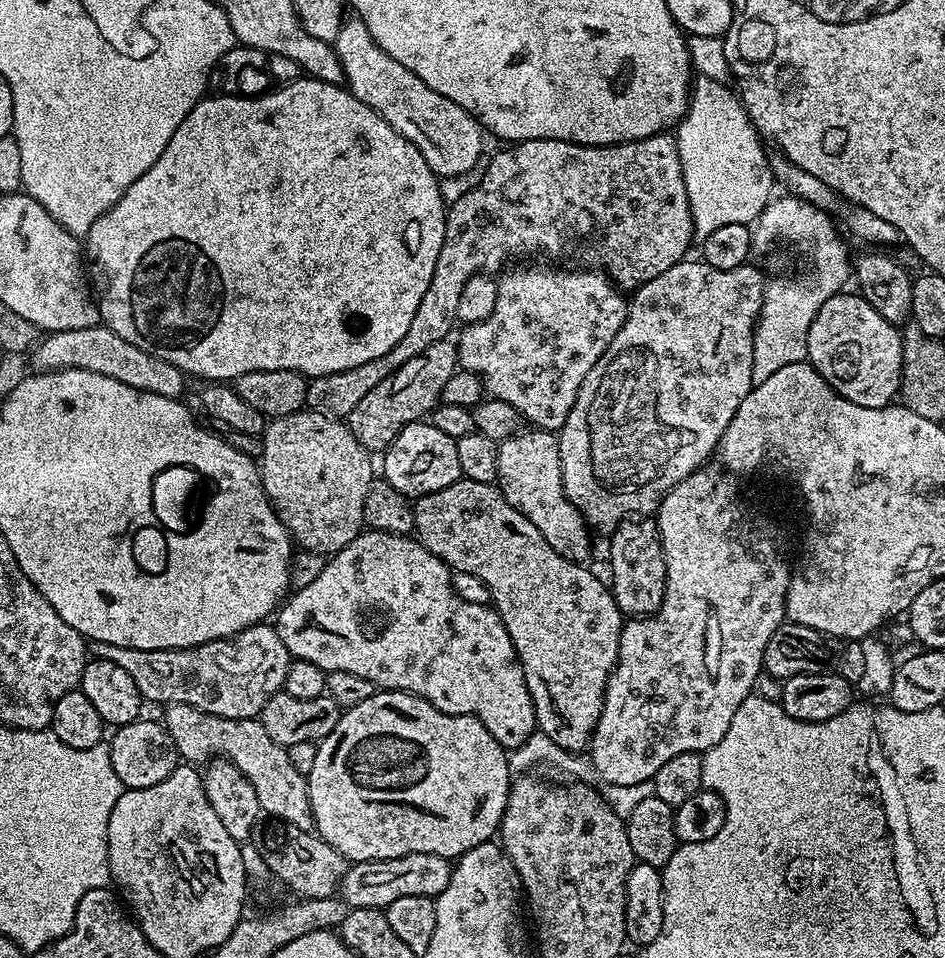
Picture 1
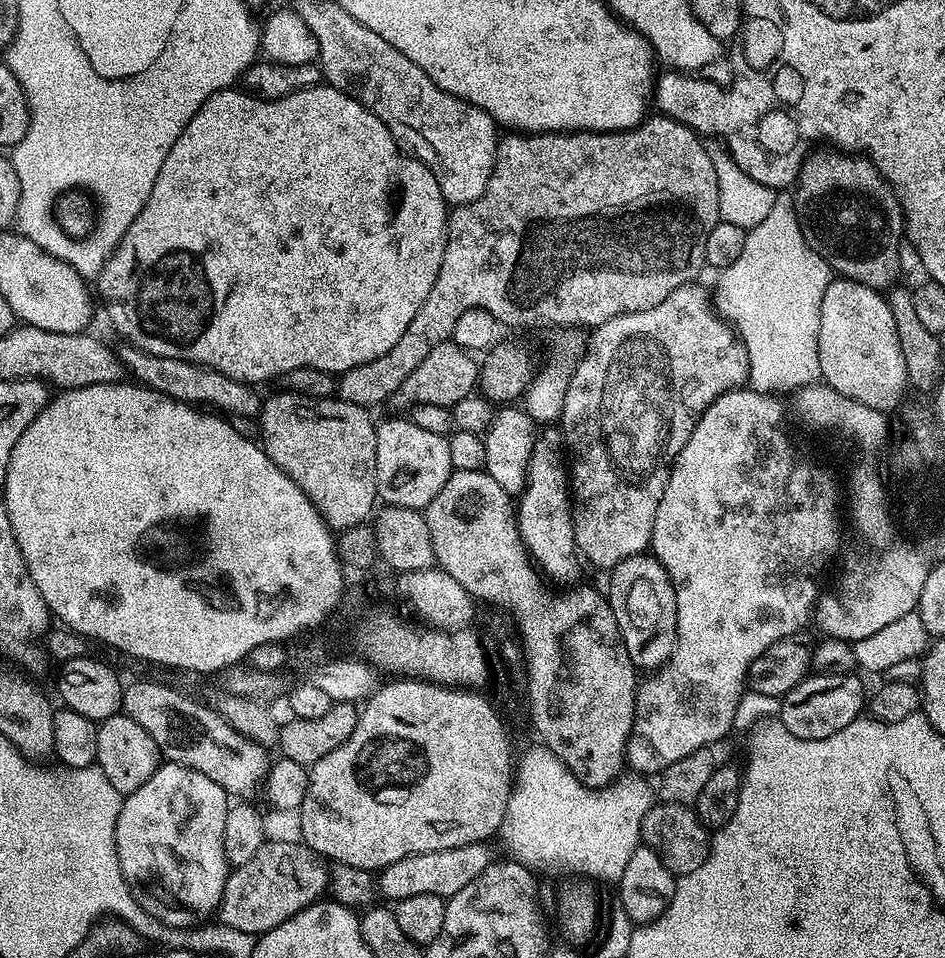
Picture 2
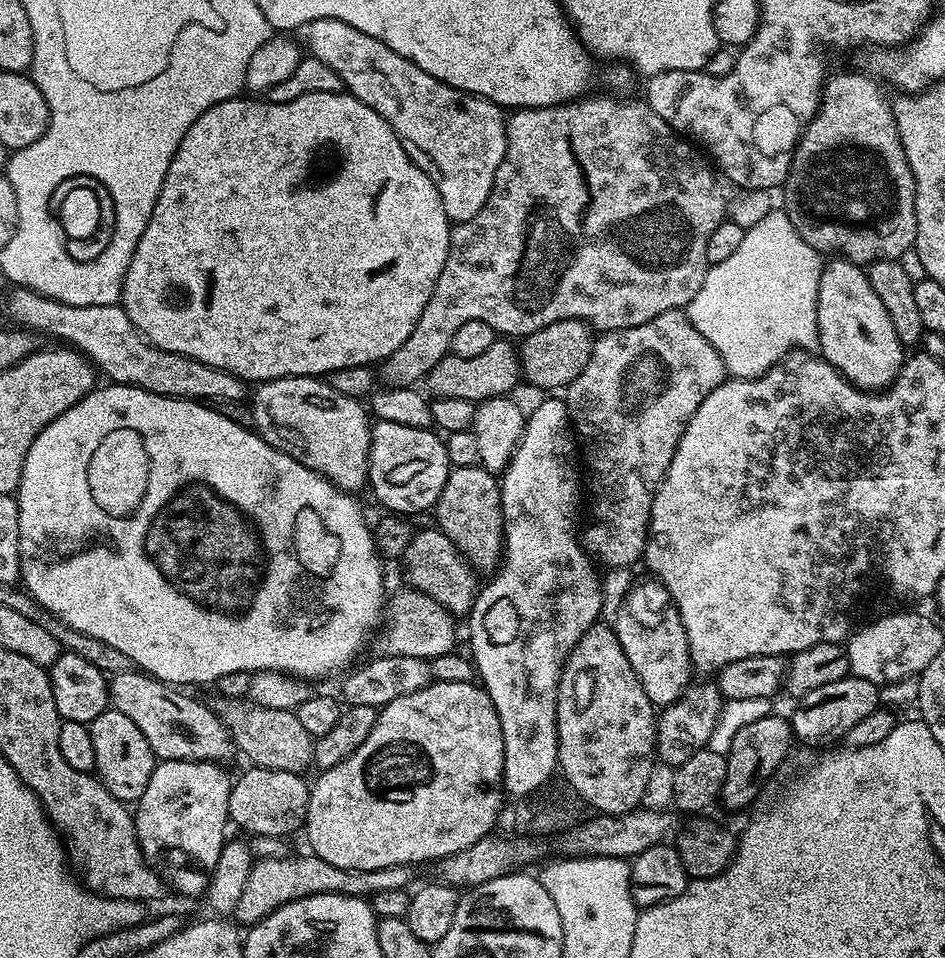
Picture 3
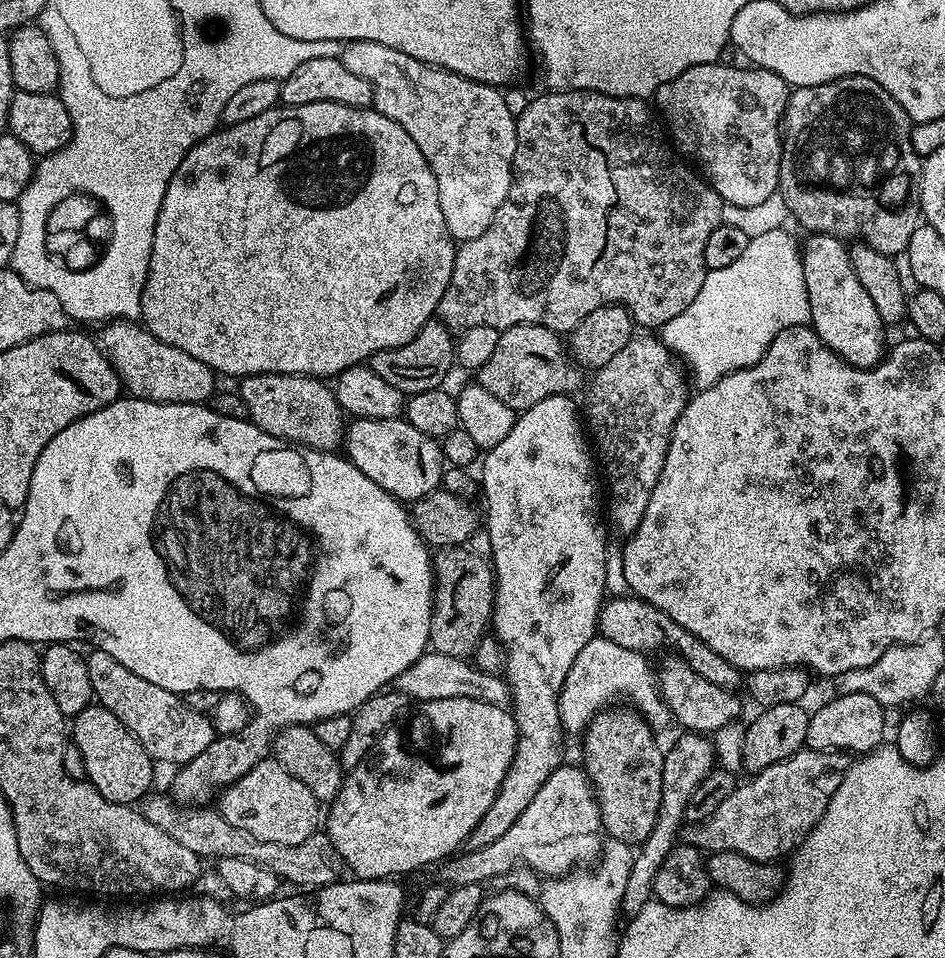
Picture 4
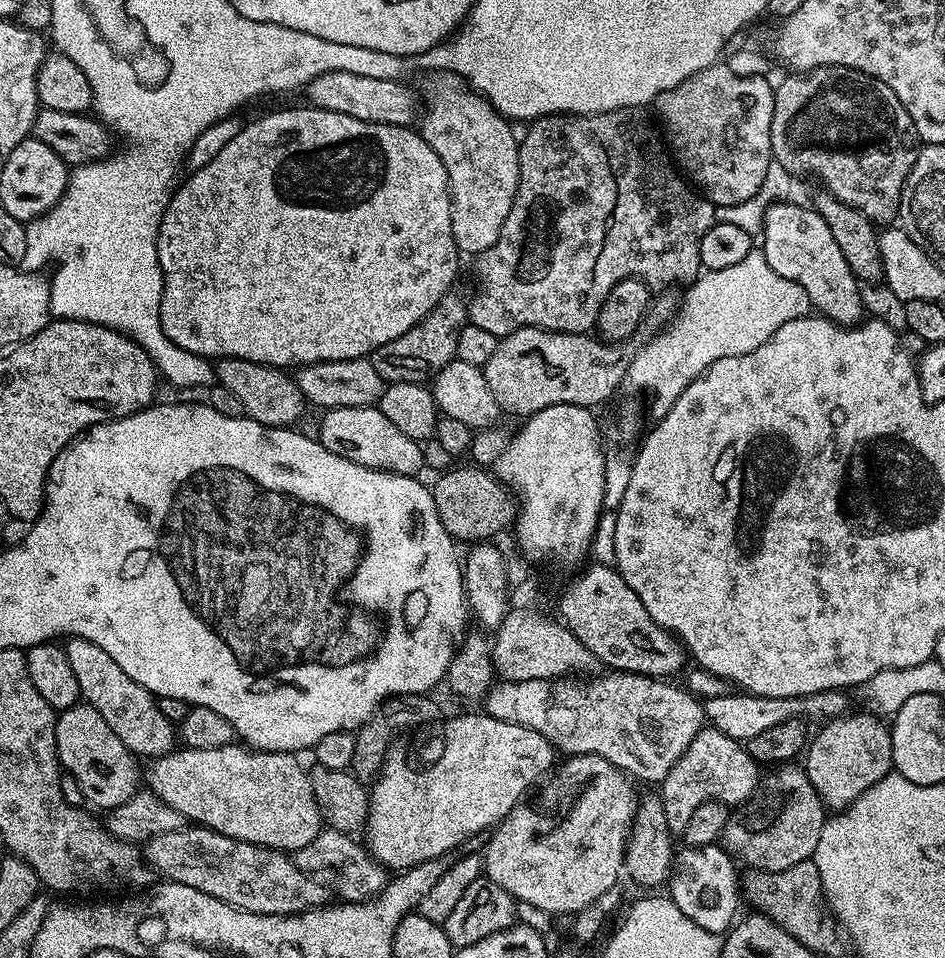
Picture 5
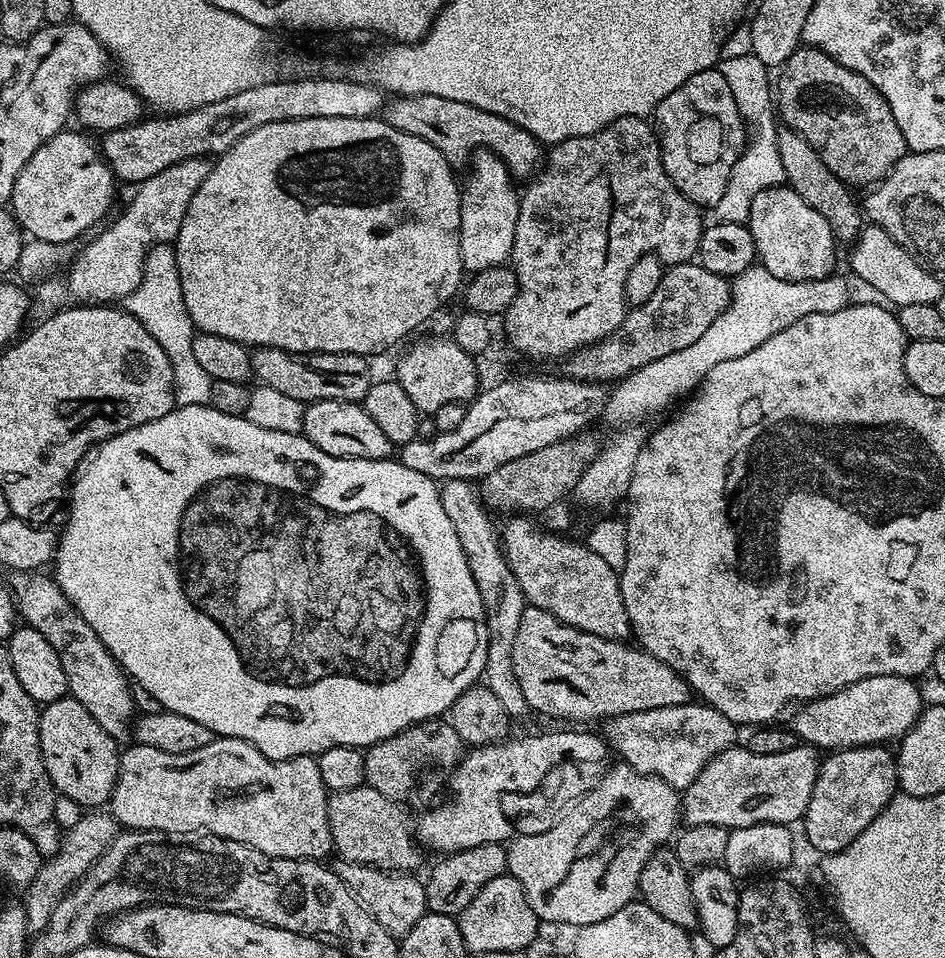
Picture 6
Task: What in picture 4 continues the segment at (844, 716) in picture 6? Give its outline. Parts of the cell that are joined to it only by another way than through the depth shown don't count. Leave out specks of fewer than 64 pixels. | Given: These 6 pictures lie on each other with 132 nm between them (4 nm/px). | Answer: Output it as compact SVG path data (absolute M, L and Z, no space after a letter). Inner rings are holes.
M675 654L663 657L660 668L655 669L656 684L660 687L660 694L664 704L668 707L671 719L681 724L681 729L701 734L713 734L719 728L732 724L740 716L740 700L736 692L727 692L711 682L706 682L702 674L690 670L688 663Z

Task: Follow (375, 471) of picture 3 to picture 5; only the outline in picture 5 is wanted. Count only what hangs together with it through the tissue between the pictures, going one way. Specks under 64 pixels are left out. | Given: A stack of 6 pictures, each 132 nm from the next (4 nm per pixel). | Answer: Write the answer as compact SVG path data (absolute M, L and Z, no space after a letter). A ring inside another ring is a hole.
M379 407L329 408L321 416L324 417L320 420L318 439L322 446L326 446L326 450L330 450L330 454L338 454L358 466L377 468L379 472L393 472L399 476L416 476L424 468L424 450L421 441L406 438L406 434L402 434L402 430L398 430L398 426L394 426L394 422L390 422L390 418L386 418L386 414L382 414Z

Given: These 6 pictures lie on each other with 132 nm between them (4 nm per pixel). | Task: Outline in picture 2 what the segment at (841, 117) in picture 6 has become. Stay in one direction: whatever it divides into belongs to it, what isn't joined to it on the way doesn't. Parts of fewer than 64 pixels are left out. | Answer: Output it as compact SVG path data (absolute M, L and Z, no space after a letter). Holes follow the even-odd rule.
M836 150L824 151L828 152L816 152L809 160L805 159L803 161L799 177L794 185L796 216L800 223L800 230L805 236L806 242L829 264L837 277L845 280L853 280L867 288L875 288L877 290L891 289L899 281L896 279L900 276L900 240L902 244L902 237L906 232L904 227L904 211L900 208L900 198L893 192L891 186L885 182L879 170L865 157L859 154L841 154Z

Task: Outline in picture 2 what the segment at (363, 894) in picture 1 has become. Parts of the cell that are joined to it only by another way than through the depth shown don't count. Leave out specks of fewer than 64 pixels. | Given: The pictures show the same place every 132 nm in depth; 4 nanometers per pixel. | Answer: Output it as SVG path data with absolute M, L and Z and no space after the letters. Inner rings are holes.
M482 843L410 854L390 866L379 869L379 895L384 895L388 902L395 902L402 898L411 898L413 894L438 894L445 898L458 894L458 890L470 886L470 882L474 882L474 878L478 878L478 874L482 874L482 870L486 870L486 866L493 863L494 856L488 853L488 847L487 843Z

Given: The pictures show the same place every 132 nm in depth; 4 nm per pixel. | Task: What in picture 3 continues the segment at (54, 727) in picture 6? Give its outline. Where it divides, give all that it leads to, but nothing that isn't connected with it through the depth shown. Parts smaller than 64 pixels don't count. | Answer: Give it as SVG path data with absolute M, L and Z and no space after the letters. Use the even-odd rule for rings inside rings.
M109 707L108 711L98 714L88 725L90 739L94 741L95 775L114 794L114 798L125 802L139 800L146 790L146 782L150 782L150 774L158 763L158 758L152 753L150 742L146 742L146 734L126 718L116 708Z

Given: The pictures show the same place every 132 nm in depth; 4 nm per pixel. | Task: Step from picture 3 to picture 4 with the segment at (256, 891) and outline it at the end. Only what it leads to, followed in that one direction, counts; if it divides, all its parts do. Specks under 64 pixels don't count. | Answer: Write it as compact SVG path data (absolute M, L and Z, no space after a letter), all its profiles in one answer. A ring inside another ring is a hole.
M561 766L550 774L550 778L546 778L546 782L542 782L542 790L534 794L530 806L522 810L518 822L514 822L514 826L510 826L510 830L506 830L498 842L449 856L439 865L439 879L448 886L483 885L484 880L506 875L516 863L541 872L544 878L566 876L581 866L594 864L601 847L600 807L596 793L588 783L588 773L580 766Z

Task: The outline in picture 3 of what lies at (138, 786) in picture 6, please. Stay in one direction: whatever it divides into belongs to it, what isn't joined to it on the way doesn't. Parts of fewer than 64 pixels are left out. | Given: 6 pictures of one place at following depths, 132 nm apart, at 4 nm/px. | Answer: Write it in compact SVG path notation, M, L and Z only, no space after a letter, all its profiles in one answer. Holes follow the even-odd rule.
M269 768L247 769L239 777L235 777L228 803L228 814L233 825L236 824L257 836L291 837L291 832L299 833L304 826L308 809L309 785L304 784L305 777L286 770L270 770Z

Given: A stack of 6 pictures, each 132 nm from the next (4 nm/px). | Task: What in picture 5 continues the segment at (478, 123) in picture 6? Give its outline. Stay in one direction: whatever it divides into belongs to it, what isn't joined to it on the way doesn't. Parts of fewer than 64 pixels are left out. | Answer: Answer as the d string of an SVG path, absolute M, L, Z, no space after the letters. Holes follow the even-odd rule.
M334 70L318 74L318 78L306 85L307 103L334 114L350 114L350 118L358 118L362 122L408 126L417 119L418 96L403 84L400 80L361 78L358 74L346 74L346 70Z

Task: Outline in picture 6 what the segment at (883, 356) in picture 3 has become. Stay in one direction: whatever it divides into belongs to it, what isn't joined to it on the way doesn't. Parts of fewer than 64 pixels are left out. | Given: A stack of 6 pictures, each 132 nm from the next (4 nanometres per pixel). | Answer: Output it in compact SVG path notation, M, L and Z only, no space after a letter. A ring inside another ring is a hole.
M775 186L755 194L753 201L750 202L750 214L746 226L754 238L759 263L766 270L770 270L770 274L774 274L774 278L821 280L833 275L835 268L832 267L836 264L838 241L832 235L830 226L826 226L826 218L822 218L822 214L818 214L818 210L814 210L814 206L807 204L793 188Z

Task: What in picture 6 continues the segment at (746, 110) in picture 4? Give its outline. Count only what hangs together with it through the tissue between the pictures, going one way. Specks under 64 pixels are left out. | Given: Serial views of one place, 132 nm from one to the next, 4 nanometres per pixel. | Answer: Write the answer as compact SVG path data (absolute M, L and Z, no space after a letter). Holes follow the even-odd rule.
M716 68L702 70L704 76L694 74L674 90L665 100L657 106L654 113L654 124L658 129L660 150L664 154L664 169L666 174L686 194L688 200L699 204L701 209L707 210L716 204L722 194L726 192L727 183L730 182L731 170L739 156L743 154L749 140L749 129L746 127L744 117L739 112L738 103L726 84L726 79L717 72Z

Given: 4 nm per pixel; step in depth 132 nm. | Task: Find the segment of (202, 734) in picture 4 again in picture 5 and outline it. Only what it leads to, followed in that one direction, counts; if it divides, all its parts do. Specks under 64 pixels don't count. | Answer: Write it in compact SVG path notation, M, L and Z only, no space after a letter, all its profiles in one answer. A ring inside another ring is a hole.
M77 636L71 637L63 645L63 649L66 658L70 658L74 674L78 677L83 703L89 704L94 710L98 710L98 714L102 714L102 718L106 718L110 730L114 730L114 734L122 738L133 756L165 756L177 747L177 729L173 721L172 724L168 721L167 714L156 705L159 704L157 697L147 692L138 682L134 682L134 678L130 678L130 674L126 674L126 670L122 670L122 666L118 666L118 662L110 658L110 654L106 654L106 650L101 650L100 647L94 646L94 642Z

